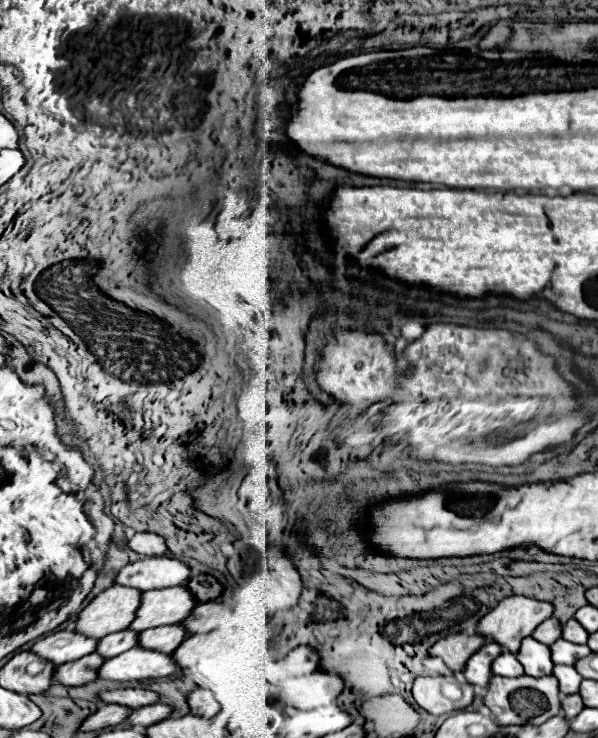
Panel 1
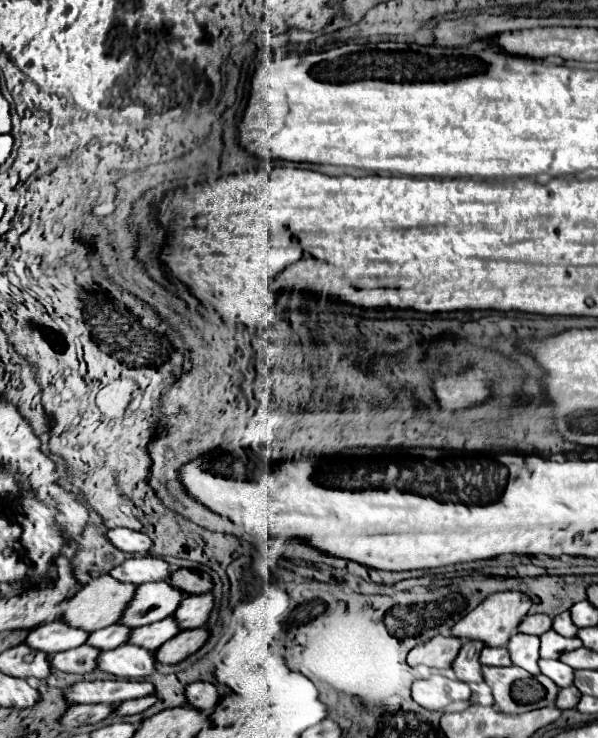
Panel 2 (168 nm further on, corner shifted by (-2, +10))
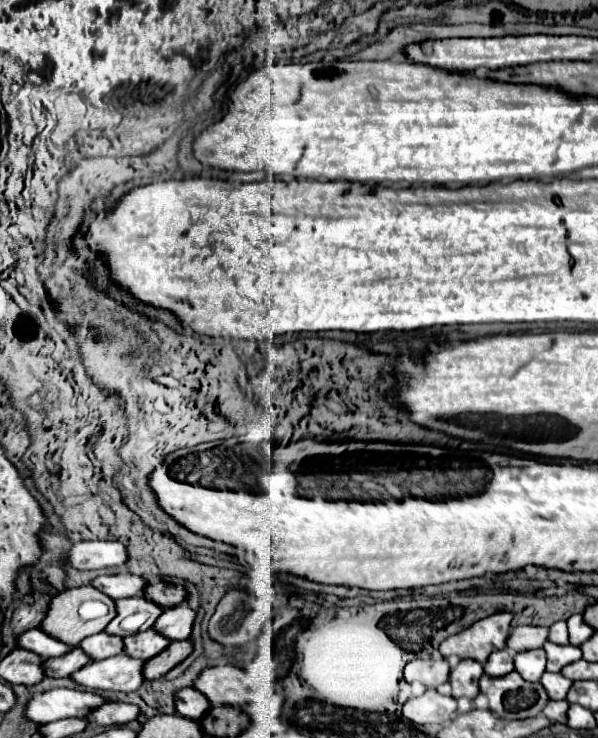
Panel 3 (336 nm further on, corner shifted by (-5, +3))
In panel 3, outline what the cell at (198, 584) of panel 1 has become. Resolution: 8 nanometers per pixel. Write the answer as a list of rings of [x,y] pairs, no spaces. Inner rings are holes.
[[[159,580],[159,582],[153,582],[153,584],[145,586],[143,598],[155,602],[161,608],[171,608],[171,606],[177,606],[179,602],[185,600],[185,590],[181,586]]]

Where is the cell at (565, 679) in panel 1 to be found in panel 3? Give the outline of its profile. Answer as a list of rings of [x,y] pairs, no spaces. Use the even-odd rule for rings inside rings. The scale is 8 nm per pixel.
[[[545,672],[543,678],[541,678],[541,684],[545,686],[545,690],[547,690],[547,694],[549,694],[551,700],[565,700],[573,682],[569,678],[565,678],[563,674]]]

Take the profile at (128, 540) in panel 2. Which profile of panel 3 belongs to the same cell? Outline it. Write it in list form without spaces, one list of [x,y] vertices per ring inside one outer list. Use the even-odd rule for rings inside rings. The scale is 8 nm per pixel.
[[[109,540],[77,542],[67,552],[69,566],[75,570],[101,570],[127,562],[127,550],[123,544]]]

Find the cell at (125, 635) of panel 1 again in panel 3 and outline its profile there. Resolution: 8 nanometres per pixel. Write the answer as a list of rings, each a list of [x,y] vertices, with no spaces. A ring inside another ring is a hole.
[[[99,632],[81,640],[79,646],[83,652],[87,652],[91,660],[103,660],[123,652],[123,640],[119,636],[109,636],[105,632]]]

